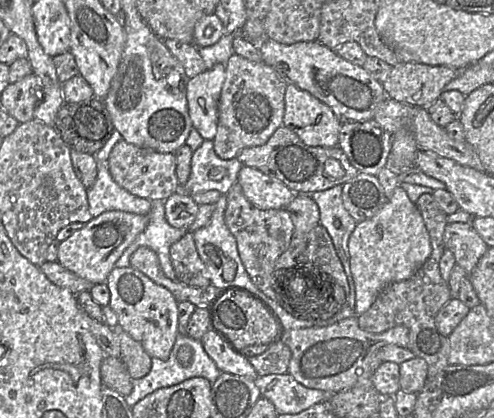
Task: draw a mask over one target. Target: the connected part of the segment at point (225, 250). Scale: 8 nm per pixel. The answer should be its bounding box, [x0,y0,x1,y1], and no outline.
[193,194,242,267]

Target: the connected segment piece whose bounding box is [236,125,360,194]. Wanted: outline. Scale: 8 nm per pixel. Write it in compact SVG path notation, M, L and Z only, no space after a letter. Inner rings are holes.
M284 125L278 127L265 144L242 149L236 158L244 165L255 168L262 173L278 179L296 193L311 194L342 185L360 172L354 168L345 153L338 147L309 146L299 136ZM328 159L335 159L343 167L344 175L332 178L324 170Z

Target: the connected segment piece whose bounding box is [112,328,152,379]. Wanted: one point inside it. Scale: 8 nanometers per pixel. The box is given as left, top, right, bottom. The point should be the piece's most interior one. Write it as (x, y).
(138, 363)

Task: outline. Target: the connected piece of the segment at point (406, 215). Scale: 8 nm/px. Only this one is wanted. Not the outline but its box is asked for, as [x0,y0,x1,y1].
[347,185,431,315]

